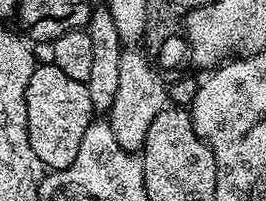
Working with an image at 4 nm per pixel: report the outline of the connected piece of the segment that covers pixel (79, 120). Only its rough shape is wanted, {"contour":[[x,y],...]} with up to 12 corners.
{"contour":[[37,65],[26,84],[30,148],[74,164],[94,120],[87,85]]}

